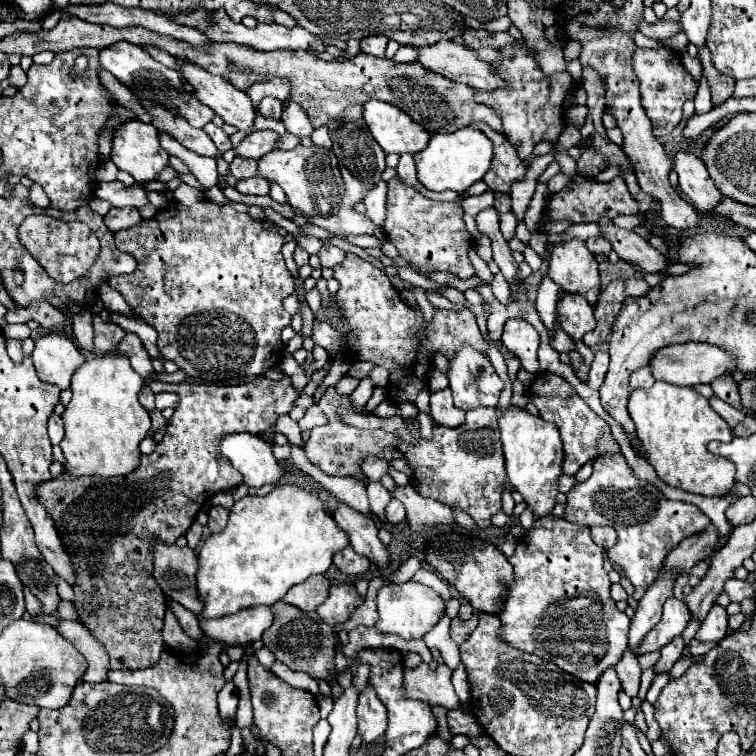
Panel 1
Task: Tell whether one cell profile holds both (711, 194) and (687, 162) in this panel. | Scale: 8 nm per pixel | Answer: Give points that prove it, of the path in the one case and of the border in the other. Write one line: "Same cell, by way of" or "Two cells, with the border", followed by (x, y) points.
Same cell, by way of (707, 187), (697, 173)

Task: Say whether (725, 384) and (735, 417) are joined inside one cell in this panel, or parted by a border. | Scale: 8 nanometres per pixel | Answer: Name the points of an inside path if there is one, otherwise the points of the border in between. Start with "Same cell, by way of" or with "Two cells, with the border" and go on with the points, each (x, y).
Two cells, with the border (714, 396), (720, 397), (721, 399), (723, 399), (723, 401), (729, 403), (729, 405), (734, 405), (737, 409), (740, 409), (741, 411), (745, 412)

